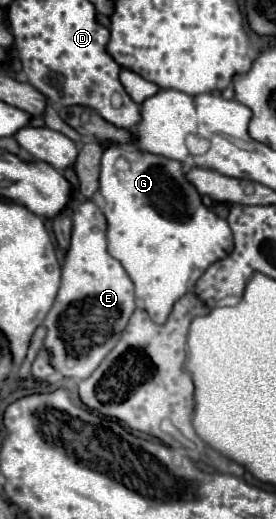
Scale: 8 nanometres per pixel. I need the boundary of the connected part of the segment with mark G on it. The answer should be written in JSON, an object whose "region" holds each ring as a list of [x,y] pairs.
{"region":[[[109,145],[101,159],[99,189],[92,199],[96,198],[105,199],[102,209],[109,223],[109,253],[117,261],[121,261],[123,269],[129,273],[135,285],[135,295],[143,299],[145,311],[157,325],[163,325],[167,321],[177,299],[193,291],[197,279],[205,273],[205,269],[229,255],[233,249],[233,235],[227,221],[219,219],[201,203],[197,189],[187,181],[183,165],[179,161],[145,153],[131,145]]]}

